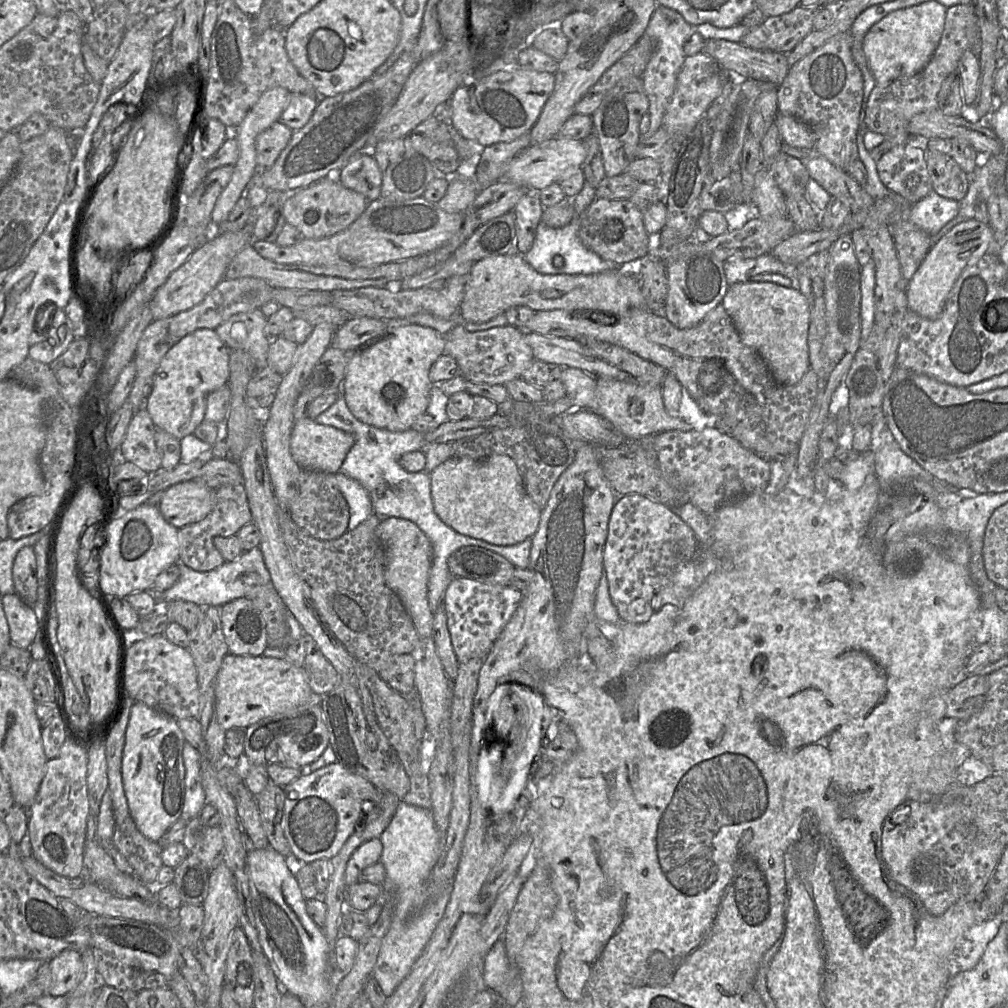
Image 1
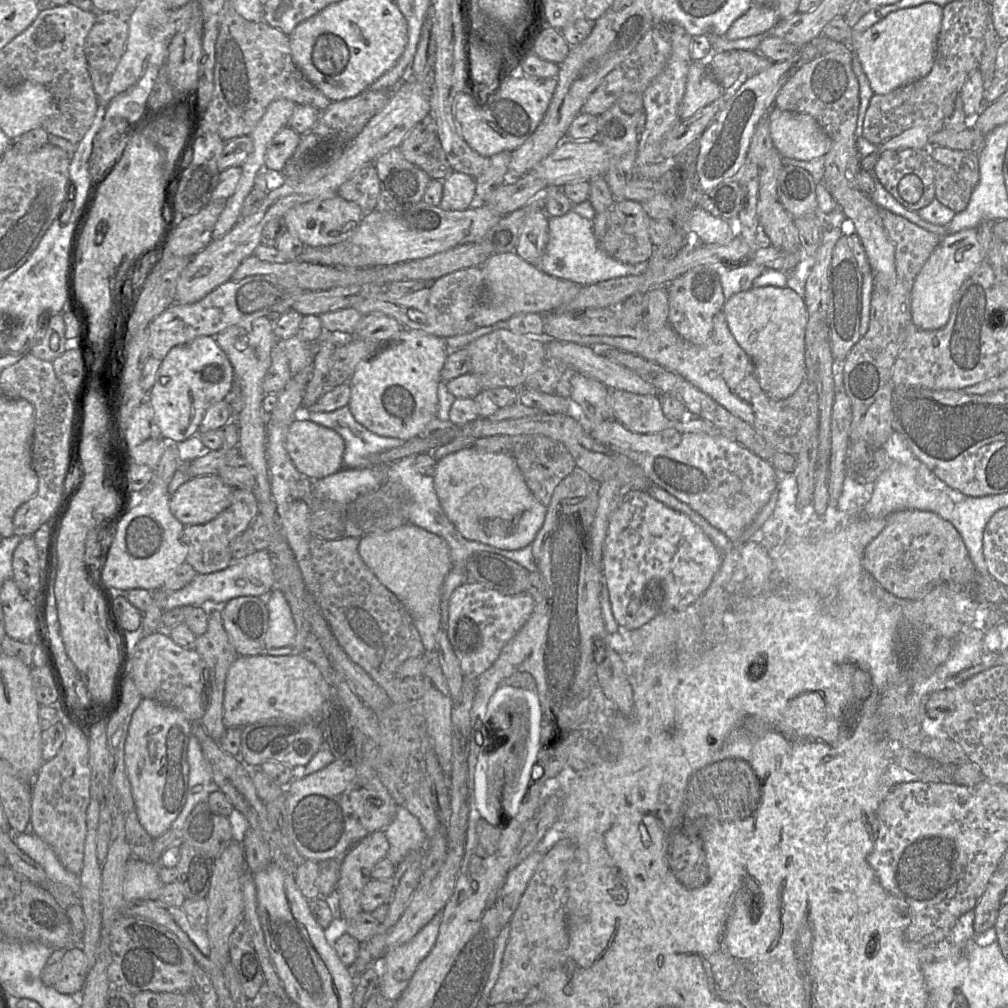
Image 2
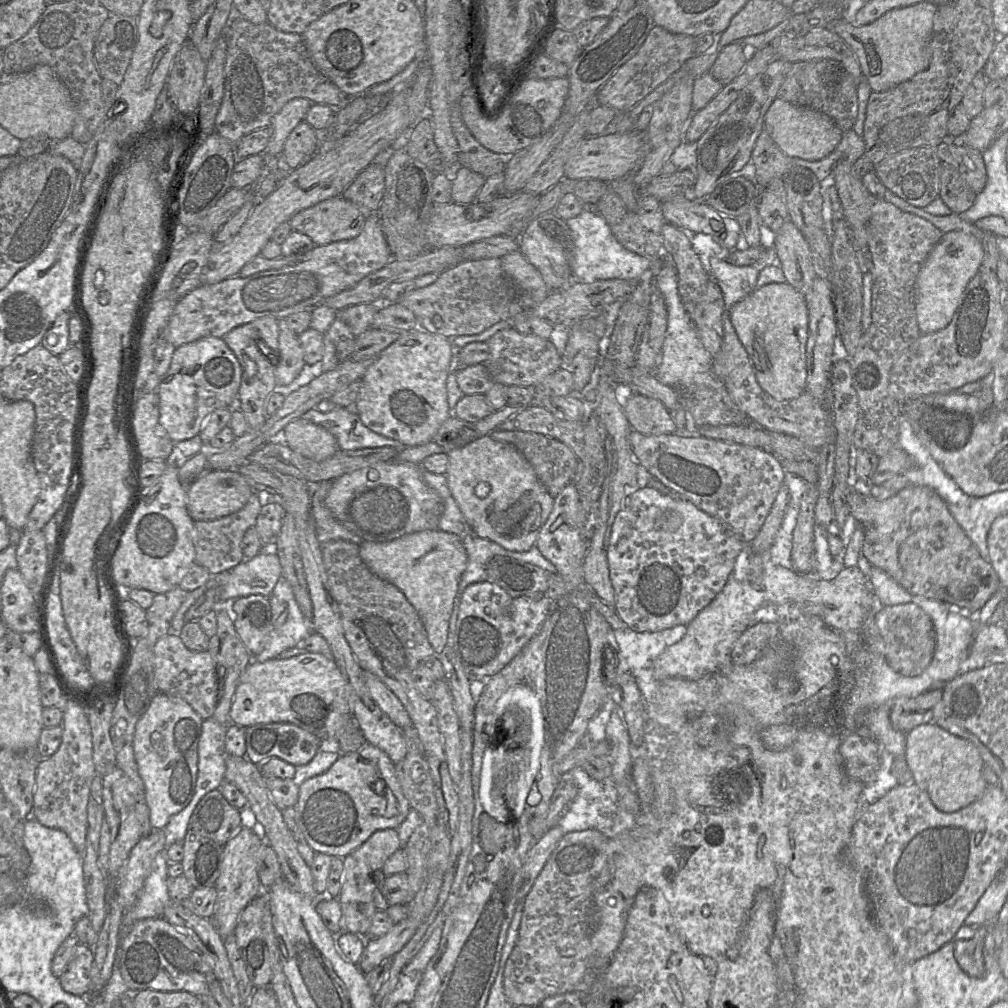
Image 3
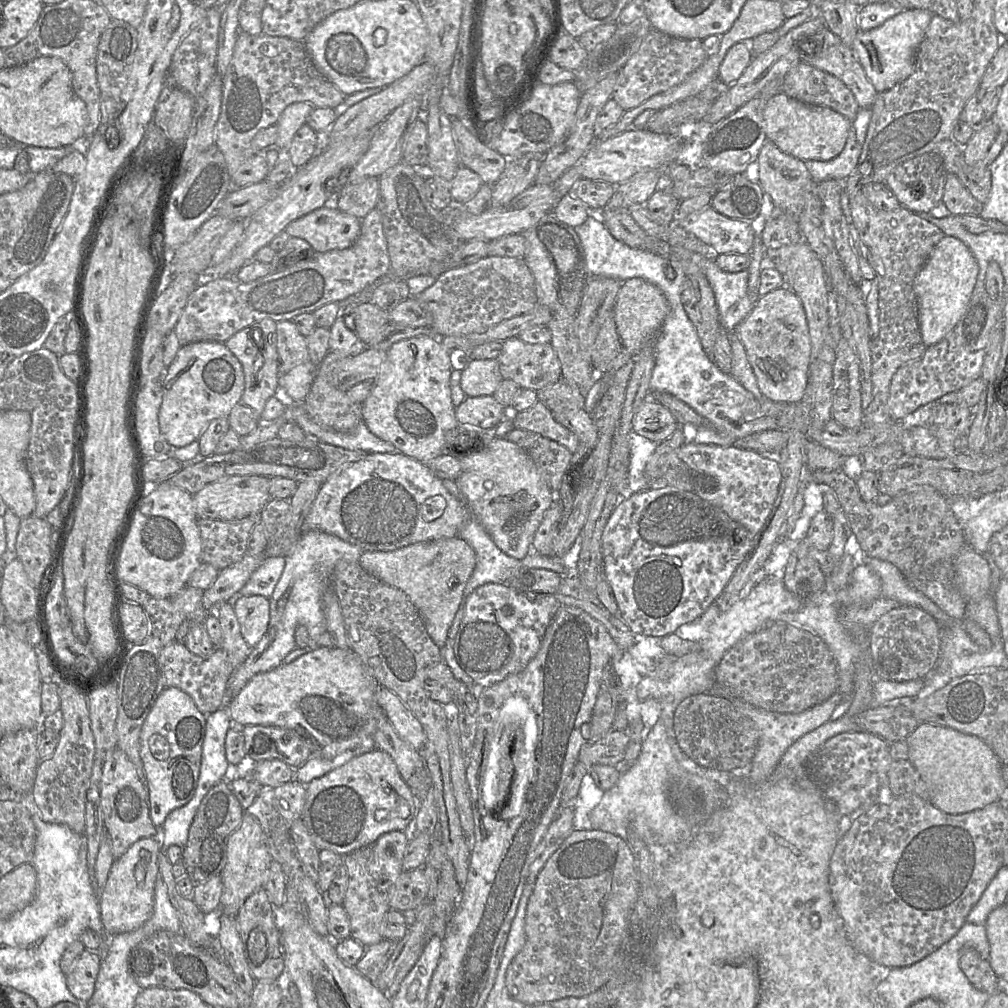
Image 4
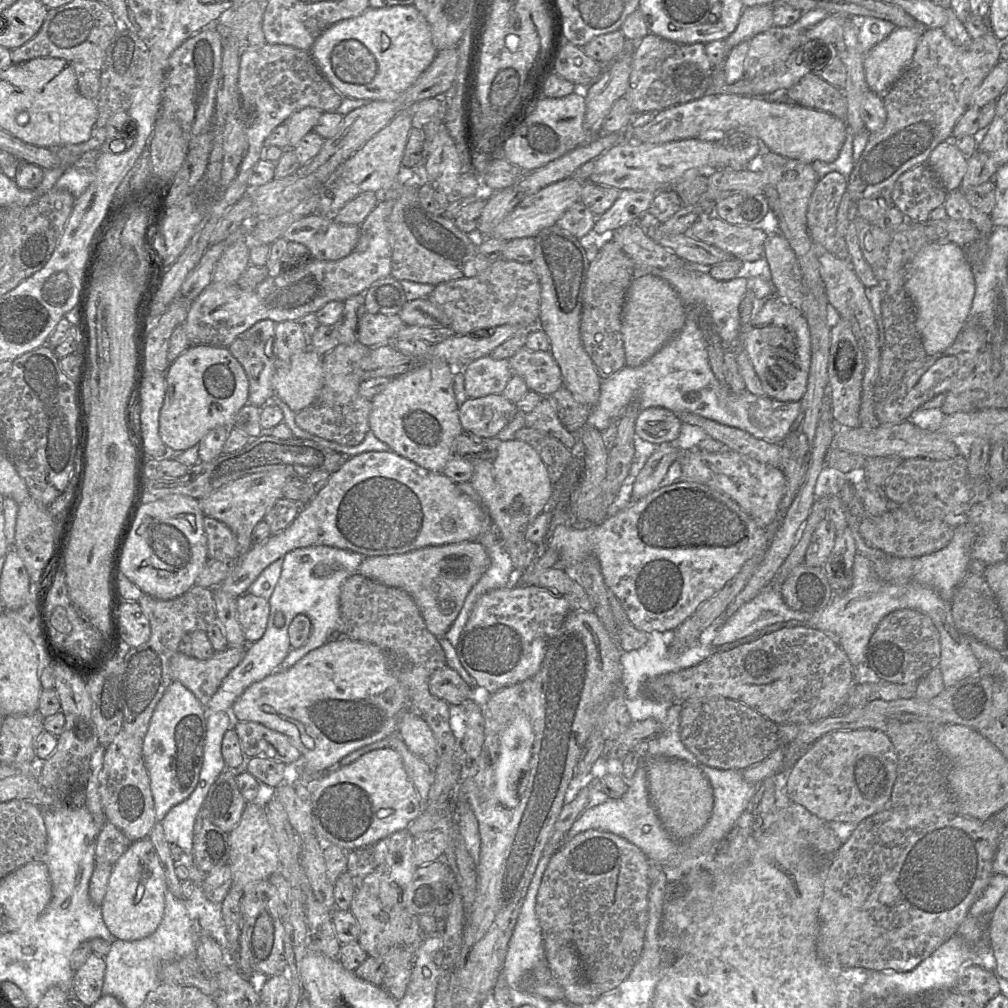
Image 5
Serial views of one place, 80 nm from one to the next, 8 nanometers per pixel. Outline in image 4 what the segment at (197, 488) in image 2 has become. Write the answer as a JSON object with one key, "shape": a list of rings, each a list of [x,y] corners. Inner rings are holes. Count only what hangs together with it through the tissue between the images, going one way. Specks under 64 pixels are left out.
{"shape":[[[259,475],[226,476],[207,484],[193,495],[196,515],[199,519],[209,518],[223,521],[236,521],[251,514],[261,513],[270,499],[269,477]]]}

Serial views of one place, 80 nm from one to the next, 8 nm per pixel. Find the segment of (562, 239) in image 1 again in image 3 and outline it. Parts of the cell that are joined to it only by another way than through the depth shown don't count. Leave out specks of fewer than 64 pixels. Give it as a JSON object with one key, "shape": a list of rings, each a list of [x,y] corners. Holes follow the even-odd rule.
{"shape":[[[583,210],[578,216],[565,221],[574,241],[571,273],[575,281],[592,283],[599,280],[624,279],[638,281],[652,264],[652,258],[625,249],[612,235],[610,226],[599,213]]]}

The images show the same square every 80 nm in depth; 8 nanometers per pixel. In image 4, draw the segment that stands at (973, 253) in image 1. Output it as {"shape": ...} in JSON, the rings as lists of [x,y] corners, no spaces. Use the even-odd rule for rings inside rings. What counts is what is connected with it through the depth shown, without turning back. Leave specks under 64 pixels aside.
{"shape":[[[943,236],[933,248],[913,283],[920,333],[926,347],[940,342],[953,330],[967,308],[978,272],[979,267],[975,257],[960,239]]]}

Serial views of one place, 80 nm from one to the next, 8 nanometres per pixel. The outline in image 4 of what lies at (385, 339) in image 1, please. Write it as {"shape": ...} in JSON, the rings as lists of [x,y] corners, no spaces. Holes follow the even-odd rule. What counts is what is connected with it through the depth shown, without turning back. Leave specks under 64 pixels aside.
{"shape":[[[420,335],[394,343],[386,350],[386,358],[373,379],[372,390],[361,404],[362,419],[371,433],[394,445],[400,453],[425,465],[444,453],[445,435],[458,424],[456,408],[451,399],[450,352],[441,344],[439,338]]]}

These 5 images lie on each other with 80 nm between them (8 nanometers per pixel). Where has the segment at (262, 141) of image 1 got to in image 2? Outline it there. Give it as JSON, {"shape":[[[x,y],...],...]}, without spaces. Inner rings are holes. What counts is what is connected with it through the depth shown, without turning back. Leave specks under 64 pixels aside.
{"shape":[[[285,126],[268,145],[264,163],[265,166],[274,171],[281,171],[286,162],[294,154],[301,139],[301,134],[290,126]]]}

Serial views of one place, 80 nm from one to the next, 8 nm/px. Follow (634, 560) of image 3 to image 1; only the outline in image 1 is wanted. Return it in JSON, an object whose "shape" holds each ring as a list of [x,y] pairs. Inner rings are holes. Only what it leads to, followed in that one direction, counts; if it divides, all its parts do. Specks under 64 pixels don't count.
{"shape":[[[640,494],[618,496],[604,546],[603,568],[620,619],[644,623],[664,605],[682,607],[707,577],[703,547],[669,507]]]}

